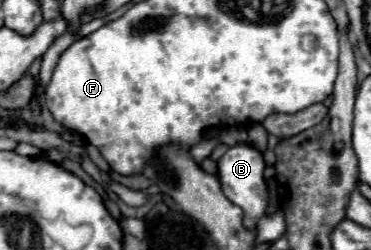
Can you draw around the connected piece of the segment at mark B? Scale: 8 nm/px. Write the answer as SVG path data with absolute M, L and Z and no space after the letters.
M235 144L219 158L217 166L219 166L217 176L221 182L223 194L233 204L243 208L243 226L247 230L257 230L257 222L259 222L259 218L265 216L265 210L269 204L269 192L267 192L267 184L265 184L265 176L263 176L263 170L265 170L263 154L251 144Z

